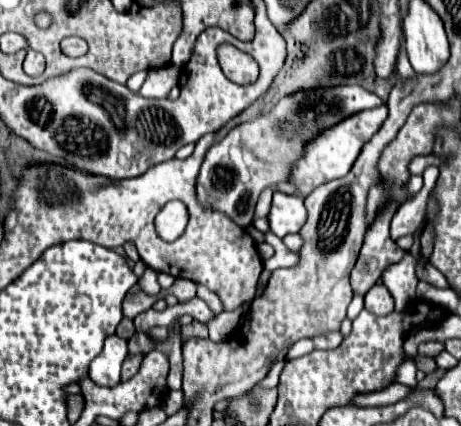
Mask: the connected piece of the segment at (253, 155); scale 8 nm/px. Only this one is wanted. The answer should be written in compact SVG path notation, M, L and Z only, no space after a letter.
M341 85L313 91L297 91L279 99L267 115L233 127L225 139L215 143L201 165L197 195L203 205L223 211L239 227L249 227L253 207L265 189L277 191L279 183L289 181L289 171L301 159L305 145L349 115L379 107L383 101L359 85Z

